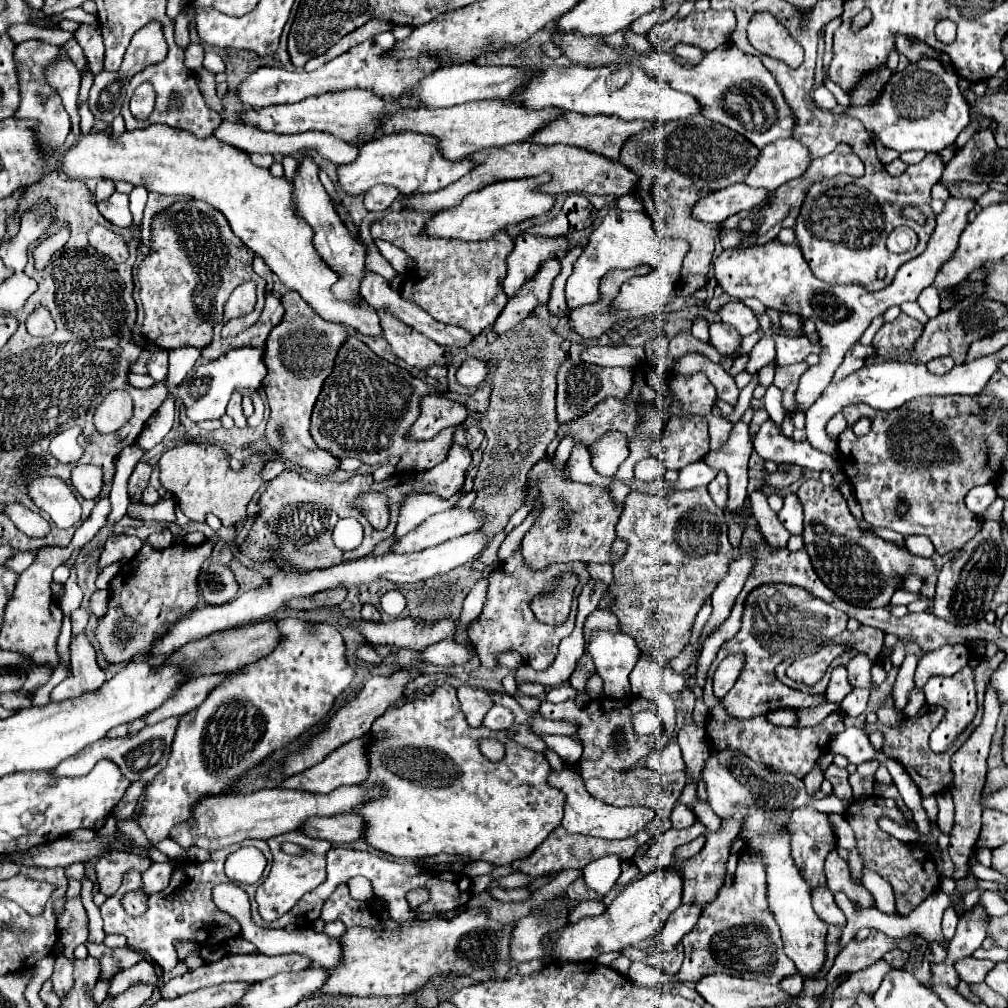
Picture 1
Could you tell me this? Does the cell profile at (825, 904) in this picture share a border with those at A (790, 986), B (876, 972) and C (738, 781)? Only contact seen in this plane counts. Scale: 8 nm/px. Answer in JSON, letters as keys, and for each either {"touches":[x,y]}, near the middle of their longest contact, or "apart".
{"A":"apart","B":"apart","C":{"touches":[816,912]}}

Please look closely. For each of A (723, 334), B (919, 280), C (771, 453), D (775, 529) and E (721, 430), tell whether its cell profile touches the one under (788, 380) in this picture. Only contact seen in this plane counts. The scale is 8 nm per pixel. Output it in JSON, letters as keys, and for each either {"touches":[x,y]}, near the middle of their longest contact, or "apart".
{"A":"apart","B":{"touches":[796,389]},"C":"apart","D":"apart","E":"apart"}

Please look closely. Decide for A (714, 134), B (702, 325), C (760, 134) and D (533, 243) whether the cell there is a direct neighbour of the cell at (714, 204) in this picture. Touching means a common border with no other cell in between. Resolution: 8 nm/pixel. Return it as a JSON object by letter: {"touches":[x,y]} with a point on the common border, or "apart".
{"A":{"touches":[706,196]},"B":"apart","C":"apart","D":"apart"}

